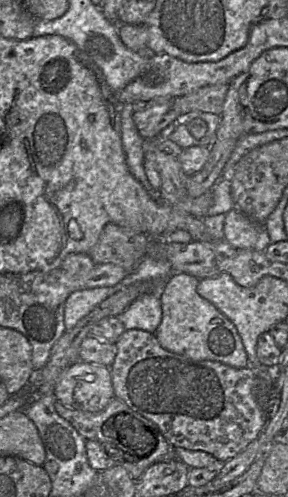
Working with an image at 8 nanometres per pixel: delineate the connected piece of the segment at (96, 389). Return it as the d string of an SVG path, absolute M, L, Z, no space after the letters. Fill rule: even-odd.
M76 361L57 382L54 395L68 408L99 412L115 397L110 368Z

